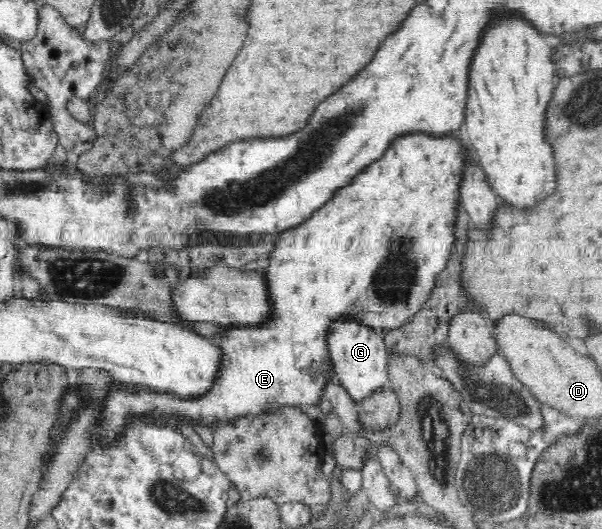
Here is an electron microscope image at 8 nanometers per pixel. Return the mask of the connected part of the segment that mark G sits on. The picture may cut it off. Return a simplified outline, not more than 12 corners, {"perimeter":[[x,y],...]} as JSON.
{"perimeter":[[353,316],[327,326],[336,379],[357,403],[386,386],[387,346]]}

